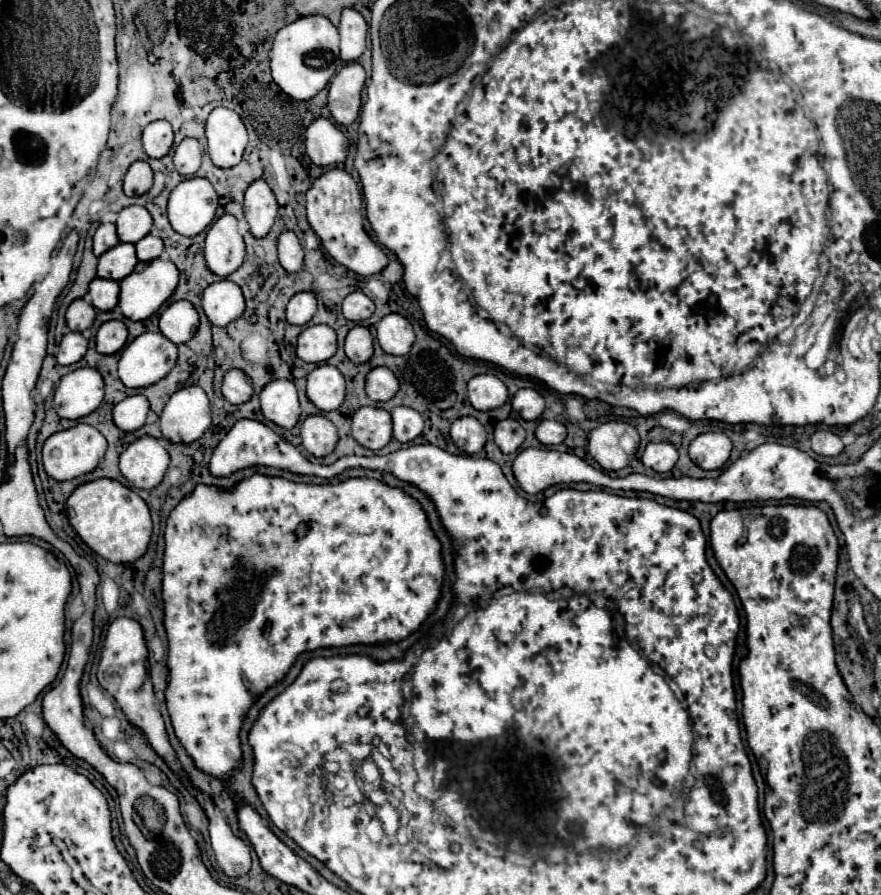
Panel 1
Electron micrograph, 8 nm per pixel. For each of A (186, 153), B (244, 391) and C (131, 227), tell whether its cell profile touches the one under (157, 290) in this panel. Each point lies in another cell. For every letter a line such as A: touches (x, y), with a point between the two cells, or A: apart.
A: apart
B: apart
C: apart

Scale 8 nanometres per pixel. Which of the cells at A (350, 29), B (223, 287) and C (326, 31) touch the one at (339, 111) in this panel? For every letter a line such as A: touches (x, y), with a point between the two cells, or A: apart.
A: touches (352, 61)
B: apart
C: touches (335, 73)

